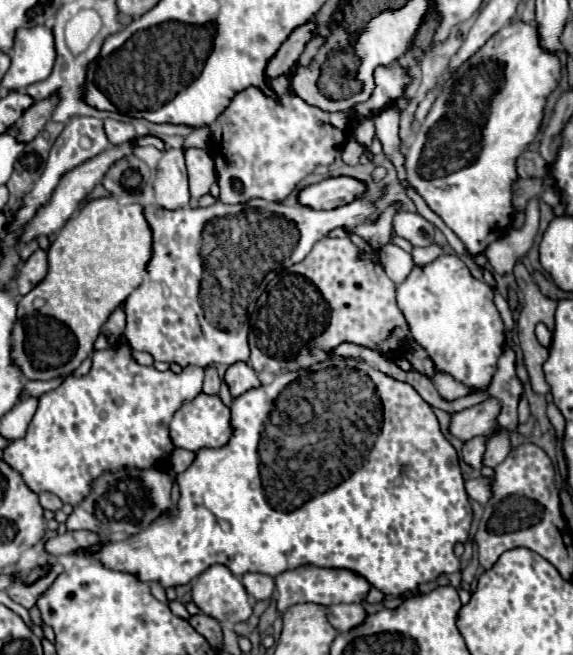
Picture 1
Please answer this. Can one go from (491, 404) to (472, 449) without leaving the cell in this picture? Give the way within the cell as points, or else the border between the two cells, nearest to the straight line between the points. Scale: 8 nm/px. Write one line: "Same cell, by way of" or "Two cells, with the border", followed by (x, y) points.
Two cells, with the border (464, 443), (467, 440), (472, 440), (473, 438), (475, 438), (475, 436), (486, 435)

